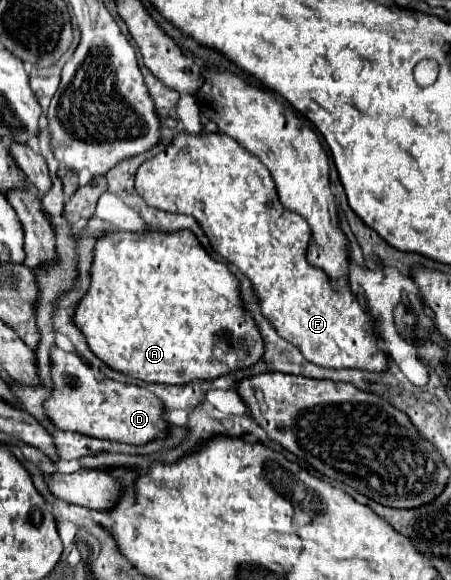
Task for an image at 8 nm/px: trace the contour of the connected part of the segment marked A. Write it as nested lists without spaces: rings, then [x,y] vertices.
[[[148,227],[142,233],[130,233],[130,231],[112,231],[96,239],[94,251],[92,251],[92,271],[90,271],[90,289],[80,299],[80,303],[74,309],[72,323],[80,329],[80,333],[86,337],[86,343],[90,351],[102,359],[106,365],[110,365],[116,371],[128,373],[136,379],[148,381],[148,383],[192,383],[194,379],[216,379],[224,373],[230,373],[238,367],[250,367],[256,363],[264,353],[264,343],[258,333],[258,327],[254,319],[242,309],[238,299],[238,279],[228,271],[228,267],[220,261],[214,261],[206,249],[200,245],[198,237],[190,229],[180,231],[156,231],[154,227]]]

